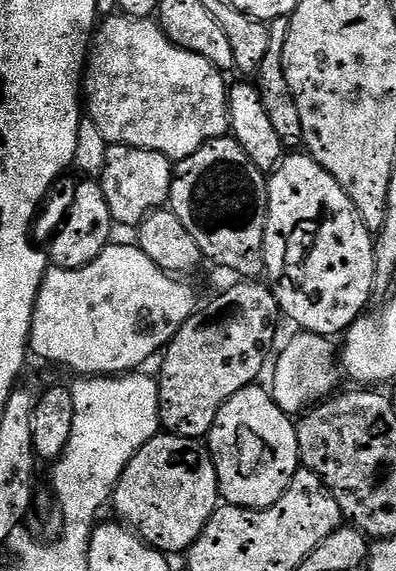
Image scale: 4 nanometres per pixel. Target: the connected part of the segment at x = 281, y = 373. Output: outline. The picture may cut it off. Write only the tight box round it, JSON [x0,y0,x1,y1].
[271,330,339,414]

